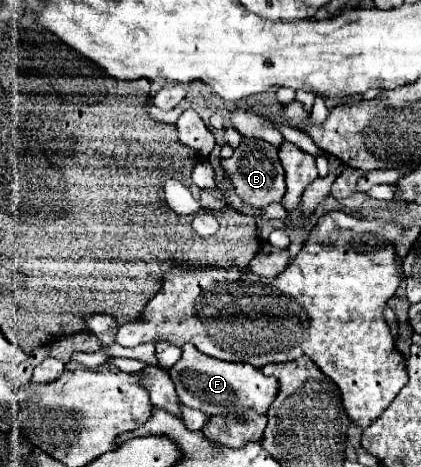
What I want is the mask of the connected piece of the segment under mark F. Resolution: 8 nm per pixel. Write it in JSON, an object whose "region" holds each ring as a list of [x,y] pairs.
{"region":[[[192,344],[182,346],[182,358],[170,368],[170,378],[176,384],[176,392],[182,404],[200,410],[206,416],[226,414],[226,416],[236,416],[238,420],[246,418],[246,410],[256,410],[258,414],[264,416],[280,390],[276,378],[264,376],[248,362],[218,360],[202,354]]]}

